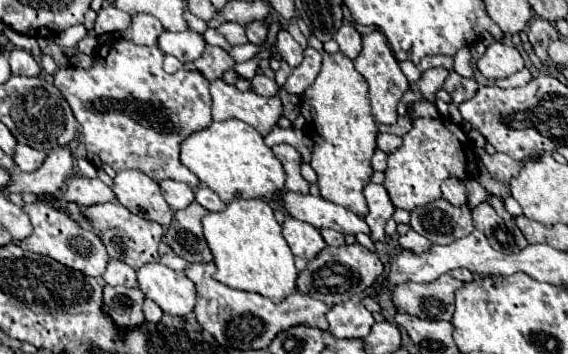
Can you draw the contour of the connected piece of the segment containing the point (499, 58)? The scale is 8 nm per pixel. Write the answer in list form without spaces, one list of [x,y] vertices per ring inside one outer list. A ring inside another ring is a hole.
[[[491,43],[485,55],[477,61],[479,71],[487,79],[503,79],[525,67],[525,61],[517,47],[509,47],[505,43]]]

